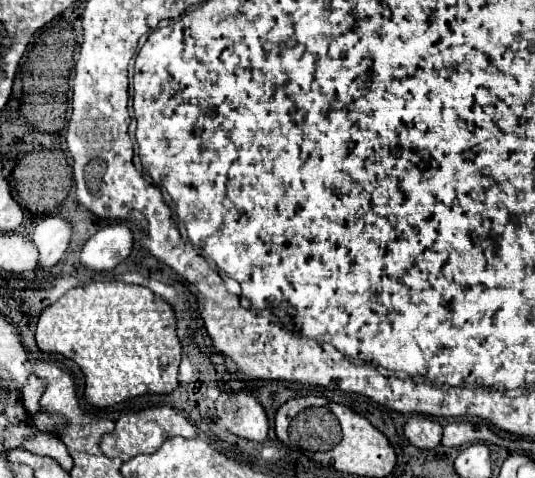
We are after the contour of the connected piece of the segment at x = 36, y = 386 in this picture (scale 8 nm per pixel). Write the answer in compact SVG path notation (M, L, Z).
M35 374L29 378L29 382L25 384L25 390L21 394L21 400L23 400L23 406L25 410L35 416L39 412L39 398L43 394L43 388L45 388L45 382L41 382Z

